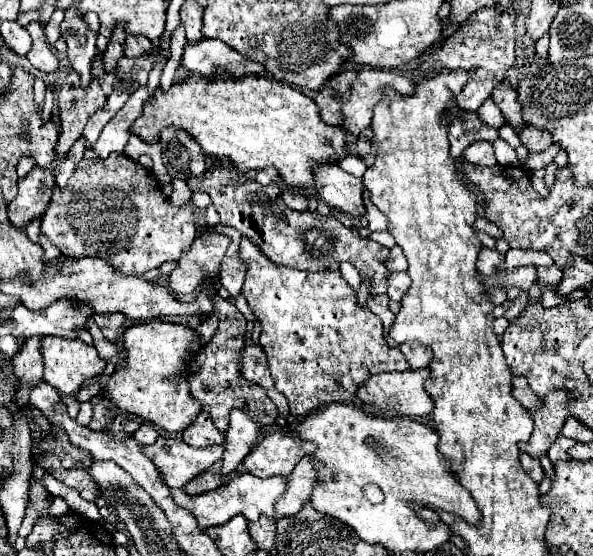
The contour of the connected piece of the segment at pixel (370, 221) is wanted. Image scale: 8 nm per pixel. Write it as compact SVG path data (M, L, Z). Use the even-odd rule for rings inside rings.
M363 190L363 204L365 204L365 214L359 218L359 224L363 228L369 228L371 232L387 230L387 218L369 200L369 190Z

